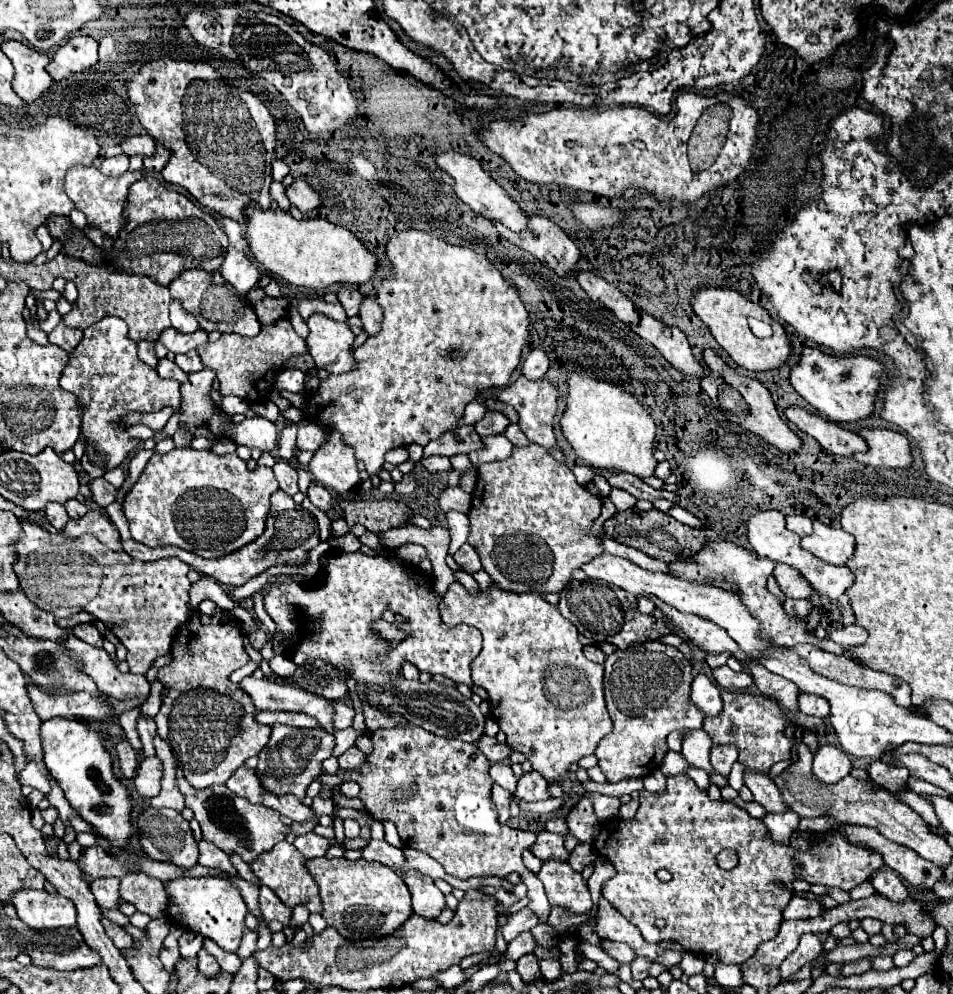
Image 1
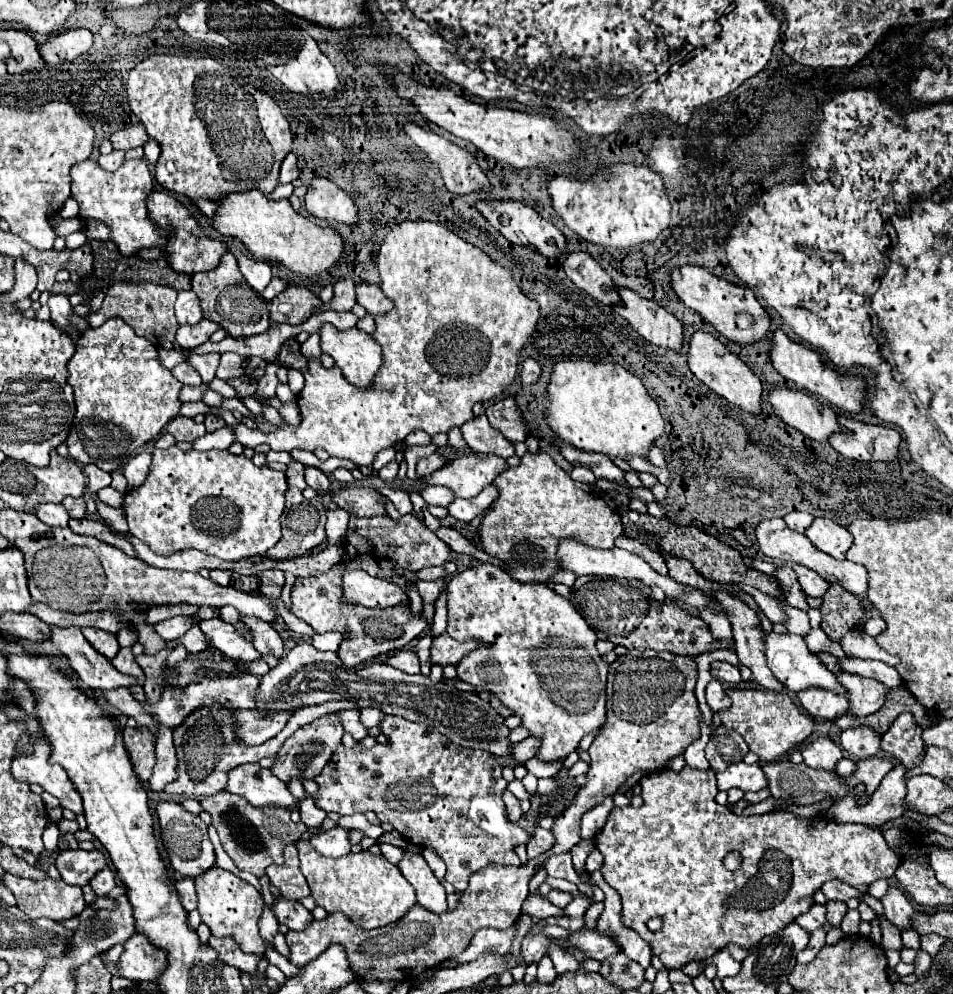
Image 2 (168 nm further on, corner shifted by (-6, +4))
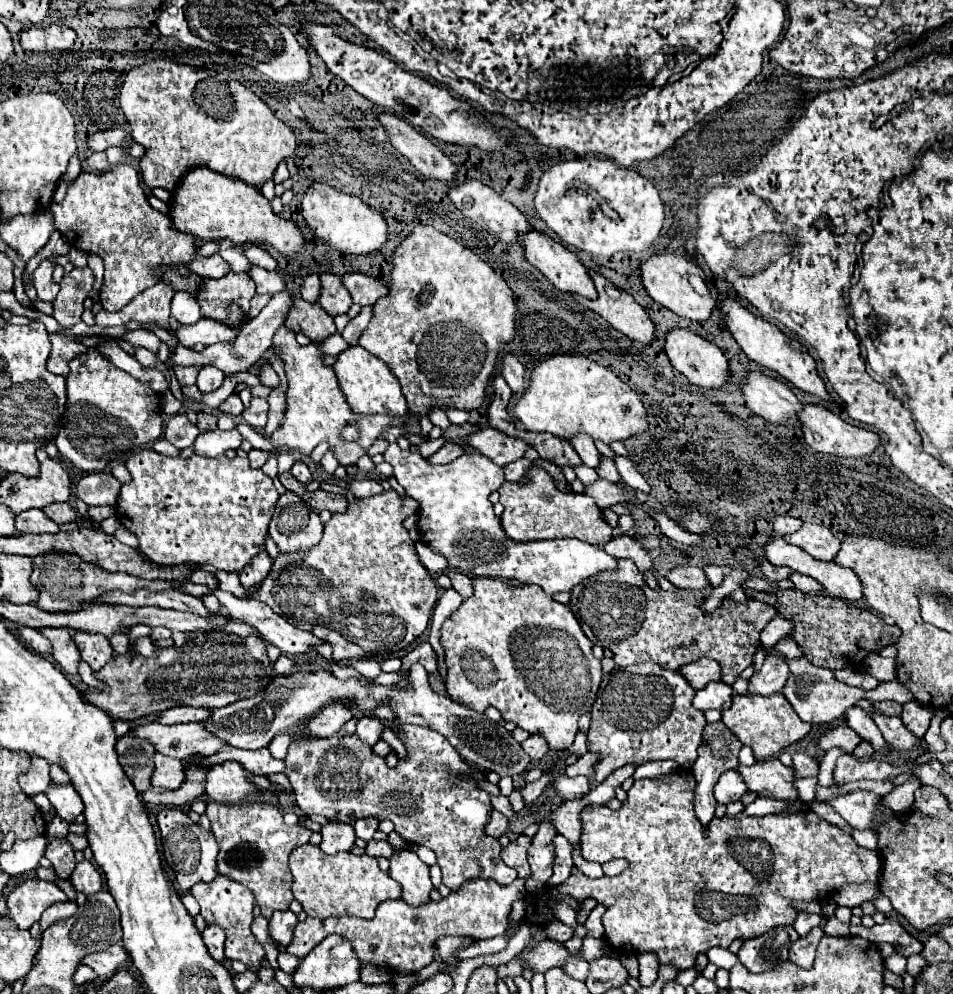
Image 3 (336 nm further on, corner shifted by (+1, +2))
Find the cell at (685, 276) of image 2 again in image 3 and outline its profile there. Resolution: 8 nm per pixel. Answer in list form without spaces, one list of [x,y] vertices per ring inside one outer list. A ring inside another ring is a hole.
[[[654,254],[652,258],[644,260],[640,264],[642,270],[642,284],[648,290],[648,294],[652,296],[654,302],[662,304],[664,308],[668,306],[668,310],[672,310],[674,314],[688,318],[688,320],[696,320],[696,322],[704,322],[712,316],[714,308],[718,306],[718,290],[716,286],[710,286],[710,294],[702,296],[694,290],[694,286],[690,284],[688,276],[698,274],[700,276],[700,266],[686,260],[680,254]]]

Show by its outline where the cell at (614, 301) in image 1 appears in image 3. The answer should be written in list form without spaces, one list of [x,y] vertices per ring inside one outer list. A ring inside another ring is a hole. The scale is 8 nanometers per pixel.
[[[530,232],[520,242],[526,250],[528,262],[534,264],[558,290],[580,294],[588,300],[598,298],[588,270],[572,250],[540,232]]]

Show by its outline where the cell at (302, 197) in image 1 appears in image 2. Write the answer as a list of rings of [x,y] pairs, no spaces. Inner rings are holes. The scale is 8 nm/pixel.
[[[313,178],[305,194],[305,208],[319,220],[339,222],[345,226],[359,224],[359,210],[355,202],[327,178]]]

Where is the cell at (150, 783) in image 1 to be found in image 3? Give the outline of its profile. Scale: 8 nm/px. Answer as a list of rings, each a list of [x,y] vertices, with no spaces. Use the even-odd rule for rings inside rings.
[[[156,750],[154,754],[154,774],[152,786],[160,786],[166,790],[176,790],[184,782],[184,764],[178,758],[164,756]]]

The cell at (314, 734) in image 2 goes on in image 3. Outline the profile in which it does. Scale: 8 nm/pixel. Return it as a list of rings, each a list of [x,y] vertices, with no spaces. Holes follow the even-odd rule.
[[[340,702],[338,704],[332,704],[332,706],[326,706],[320,714],[312,716],[310,722],[308,722],[308,728],[304,730],[306,734],[310,736],[316,736],[316,738],[330,738],[334,736],[342,724],[346,724],[350,718],[352,718],[352,708],[350,706],[342,706]]]

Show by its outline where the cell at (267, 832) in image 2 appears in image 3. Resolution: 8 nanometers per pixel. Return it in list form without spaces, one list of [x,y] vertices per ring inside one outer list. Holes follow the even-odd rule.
[[[208,800],[206,816],[212,822],[212,832],[220,848],[218,872],[248,886],[256,896],[262,916],[270,918],[276,910],[288,910],[290,902],[294,900],[290,892],[292,876],[288,870],[288,854],[292,848],[306,844],[312,836],[312,830],[300,824],[286,826],[282,812],[276,806],[264,802],[222,804]]]

